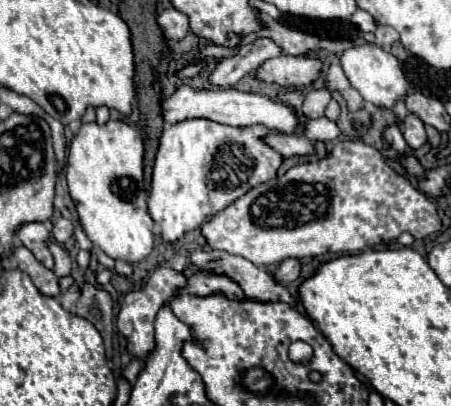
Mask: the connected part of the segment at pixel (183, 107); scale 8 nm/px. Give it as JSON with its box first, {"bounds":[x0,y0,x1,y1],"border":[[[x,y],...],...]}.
{"bounds":[163,87,301,135],"border":[[[179,87],[169,99],[163,99],[163,117],[167,123],[179,123],[185,119],[211,119],[221,125],[231,125],[231,127],[251,127],[251,125],[265,125],[271,131],[283,133],[283,135],[293,135],[299,131],[301,121],[297,119],[297,113],[283,103],[277,103],[265,95],[255,95],[255,93],[243,93],[237,89],[211,89],[211,91],[201,91],[193,87]]]}

